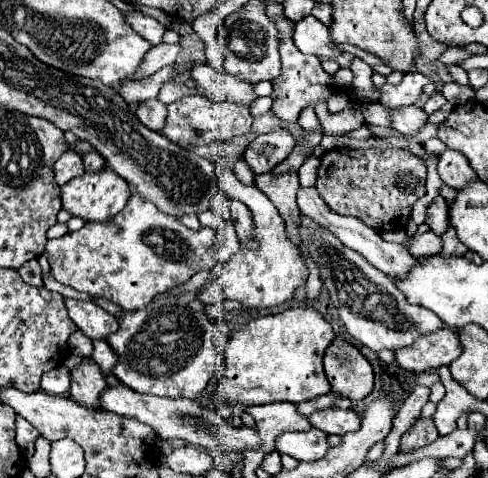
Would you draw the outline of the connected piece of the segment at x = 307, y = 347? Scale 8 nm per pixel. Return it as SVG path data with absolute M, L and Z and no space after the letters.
M298 307L276 315L256 317L230 331L224 349L226 373L220 379L216 401L222 405L266 405L276 401L302 403L330 391L322 357L332 343L334 333L324 317L310 309Z

